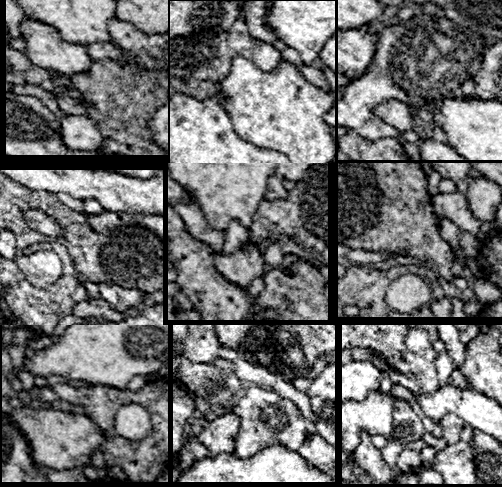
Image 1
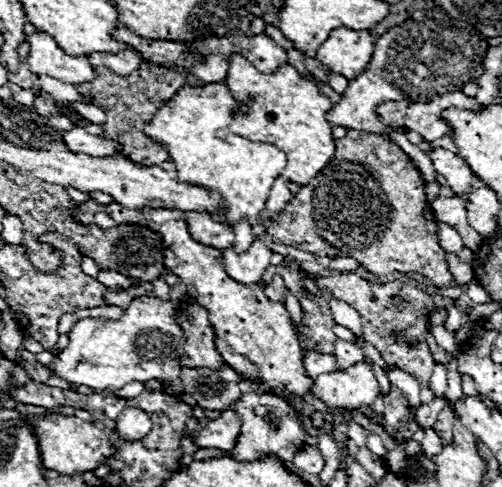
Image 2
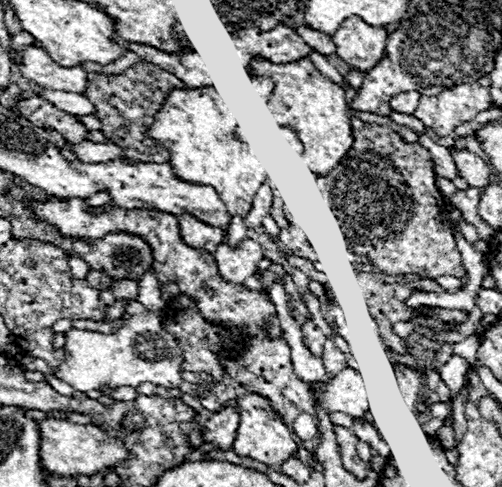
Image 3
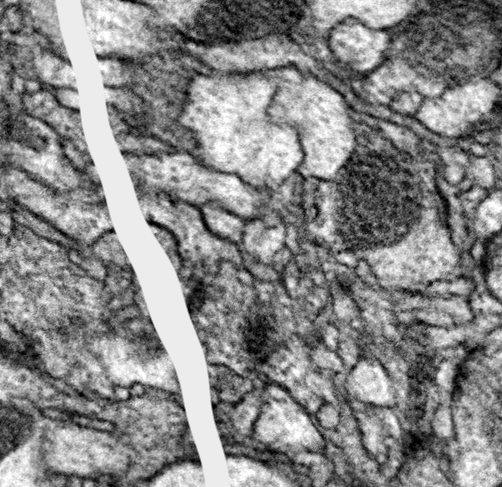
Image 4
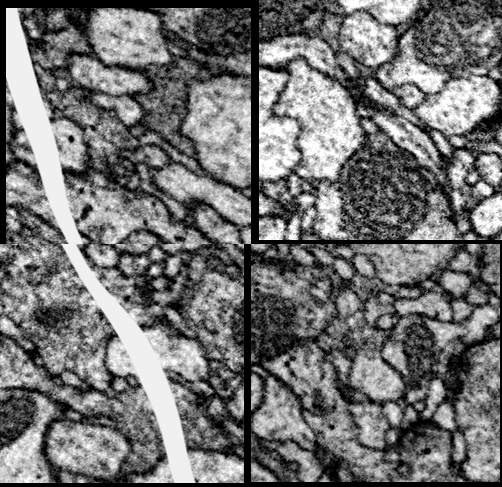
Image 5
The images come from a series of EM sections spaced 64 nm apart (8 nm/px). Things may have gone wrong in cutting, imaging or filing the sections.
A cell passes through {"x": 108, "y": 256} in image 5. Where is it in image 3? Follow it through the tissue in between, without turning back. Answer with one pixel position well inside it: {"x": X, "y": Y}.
{"x": 98, "y": 279}

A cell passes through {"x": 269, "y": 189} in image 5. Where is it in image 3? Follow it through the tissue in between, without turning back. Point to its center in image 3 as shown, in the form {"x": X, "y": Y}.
{"x": 262, "y": 204}

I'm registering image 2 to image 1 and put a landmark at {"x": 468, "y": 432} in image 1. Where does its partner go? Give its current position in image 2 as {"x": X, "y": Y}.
{"x": 461, "y": 435}

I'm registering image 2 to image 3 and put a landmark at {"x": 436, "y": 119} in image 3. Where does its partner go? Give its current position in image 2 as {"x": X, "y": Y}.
{"x": 425, "y": 125}

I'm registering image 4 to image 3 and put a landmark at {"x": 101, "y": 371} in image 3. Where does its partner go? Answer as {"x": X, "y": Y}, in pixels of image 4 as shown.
{"x": 97, "y": 371}

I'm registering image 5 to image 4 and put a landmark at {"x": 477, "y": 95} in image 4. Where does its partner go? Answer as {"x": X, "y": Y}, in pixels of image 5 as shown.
{"x": 476, "y": 94}

